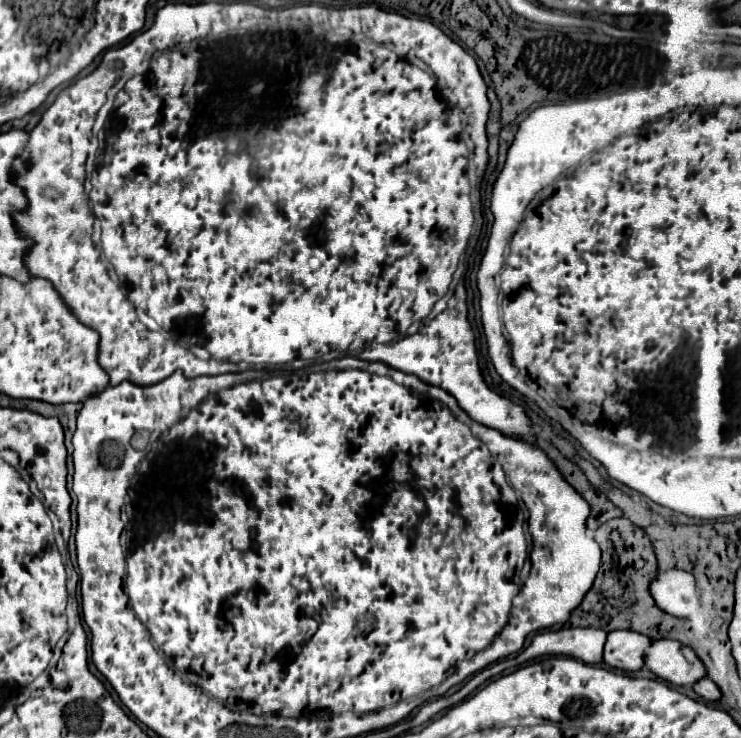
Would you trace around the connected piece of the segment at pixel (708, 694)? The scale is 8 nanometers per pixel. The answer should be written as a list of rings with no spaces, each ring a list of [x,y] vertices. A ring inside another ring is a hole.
[[[701,678],[701,680],[697,680],[695,684],[693,684],[693,690],[701,696],[701,698],[705,698],[705,700],[717,700],[719,696],[721,696],[721,692],[719,692],[719,688],[715,686],[715,682],[711,680],[711,678]]]

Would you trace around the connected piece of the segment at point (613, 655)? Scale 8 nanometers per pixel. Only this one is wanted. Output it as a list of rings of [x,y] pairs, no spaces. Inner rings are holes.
[[[631,630],[609,632],[603,662],[625,672],[637,672],[643,668],[643,654],[647,652],[649,644],[651,640],[647,636],[641,636],[639,632]]]

